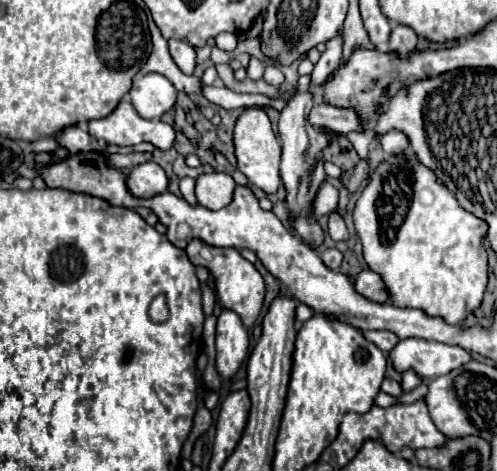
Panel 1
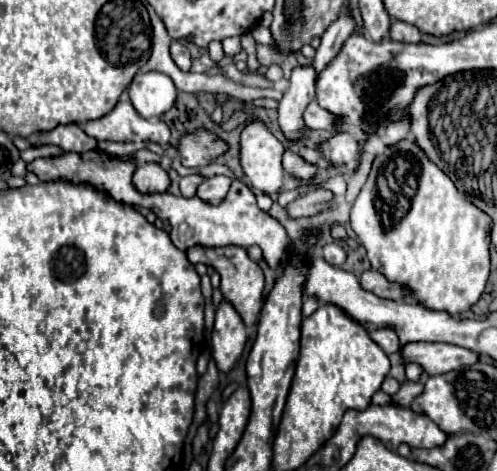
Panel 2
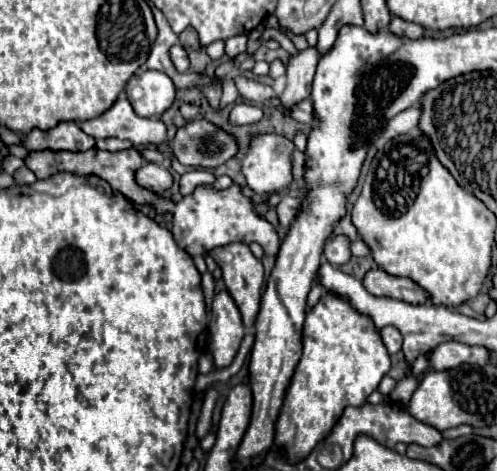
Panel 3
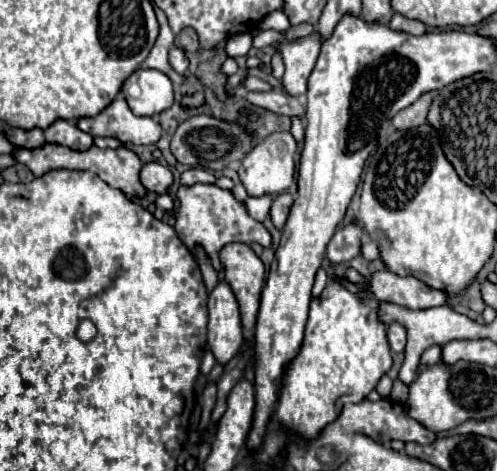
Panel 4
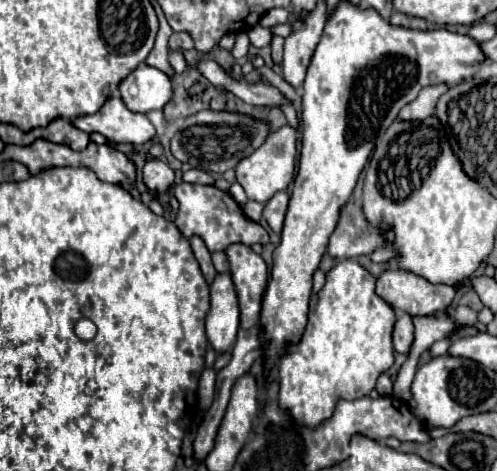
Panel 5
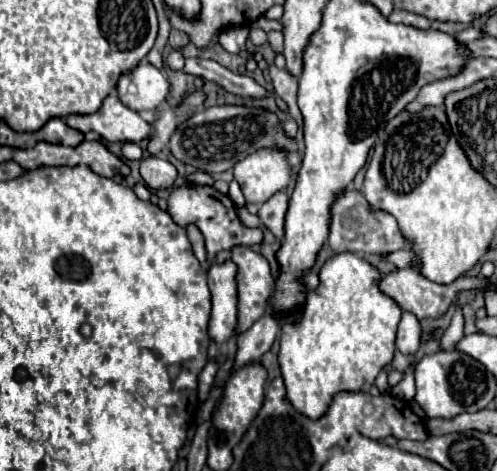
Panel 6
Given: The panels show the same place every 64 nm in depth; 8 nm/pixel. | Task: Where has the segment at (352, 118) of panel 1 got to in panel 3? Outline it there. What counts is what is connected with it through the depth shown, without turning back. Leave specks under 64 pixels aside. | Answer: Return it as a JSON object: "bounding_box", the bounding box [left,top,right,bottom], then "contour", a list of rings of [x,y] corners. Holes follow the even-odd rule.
{"bounding_box":[290,100,314,124],"contour":[[[302,100],[300,104],[294,104],[290,108],[290,114],[294,120],[302,122],[302,124],[314,124],[314,118],[312,118],[312,102],[310,100]]]}

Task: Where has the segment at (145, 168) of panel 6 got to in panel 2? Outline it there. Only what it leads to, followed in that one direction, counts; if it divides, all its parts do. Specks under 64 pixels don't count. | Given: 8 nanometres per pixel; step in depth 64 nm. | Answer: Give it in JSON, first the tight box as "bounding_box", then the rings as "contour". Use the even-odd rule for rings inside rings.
{"bounding_box":[134,164,170,192],"contour":[[[140,164],[134,172],[134,186],[140,192],[166,192],[170,178],[160,164]]]}

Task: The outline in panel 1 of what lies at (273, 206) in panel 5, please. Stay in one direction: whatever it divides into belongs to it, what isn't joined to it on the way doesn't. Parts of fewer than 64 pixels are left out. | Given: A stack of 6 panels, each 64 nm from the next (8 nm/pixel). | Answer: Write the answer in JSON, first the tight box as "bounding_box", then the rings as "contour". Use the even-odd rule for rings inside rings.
{"bounding_box":[312,182,338,216],"contour":[[[326,182],[320,186],[320,192],[316,192],[316,200],[312,202],[312,212],[316,212],[316,216],[324,216],[330,214],[338,204],[338,190]]]}

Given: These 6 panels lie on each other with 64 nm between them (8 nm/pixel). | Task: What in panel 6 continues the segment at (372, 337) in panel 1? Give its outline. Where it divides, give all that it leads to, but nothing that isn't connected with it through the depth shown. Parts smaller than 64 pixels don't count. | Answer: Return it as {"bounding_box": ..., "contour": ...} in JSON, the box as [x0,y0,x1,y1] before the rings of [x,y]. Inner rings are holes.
{"bounding_box":[396,312,422,354],"contour":[[[404,312],[398,324],[396,348],[402,354],[416,354],[420,348],[420,336],[422,336],[422,328],[420,328],[418,318],[412,312]]]}

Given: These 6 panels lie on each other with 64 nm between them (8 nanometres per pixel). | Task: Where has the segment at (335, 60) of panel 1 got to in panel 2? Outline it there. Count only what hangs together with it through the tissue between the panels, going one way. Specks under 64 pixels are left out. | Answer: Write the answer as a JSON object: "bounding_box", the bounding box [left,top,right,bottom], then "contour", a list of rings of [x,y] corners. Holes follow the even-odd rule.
{"bounding_box":[314,8,356,72],"contour":[[[344,8],[344,12],[340,12],[340,16],[326,28],[324,36],[320,36],[320,46],[316,48],[316,56],[314,56],[316,72],[322,72],[326,64],[340,52],[344,40],[354,32],[354,28],[356,28],[356,20],[352,18],[350,10]]]}

